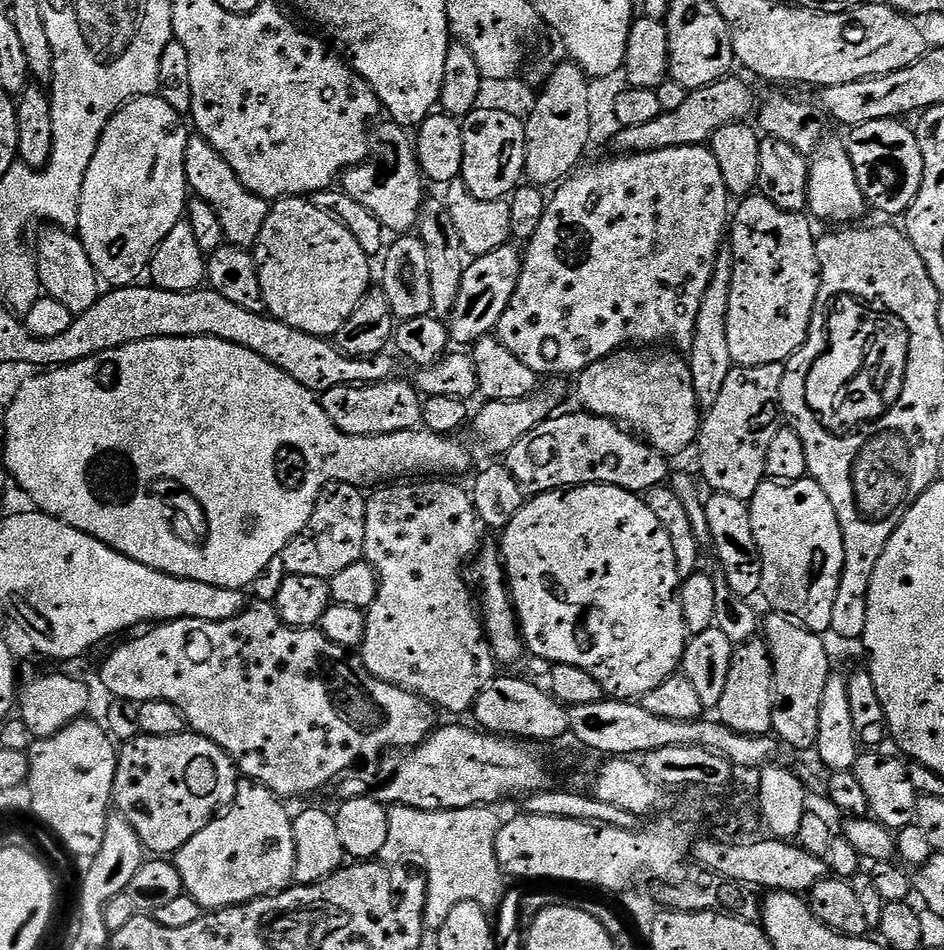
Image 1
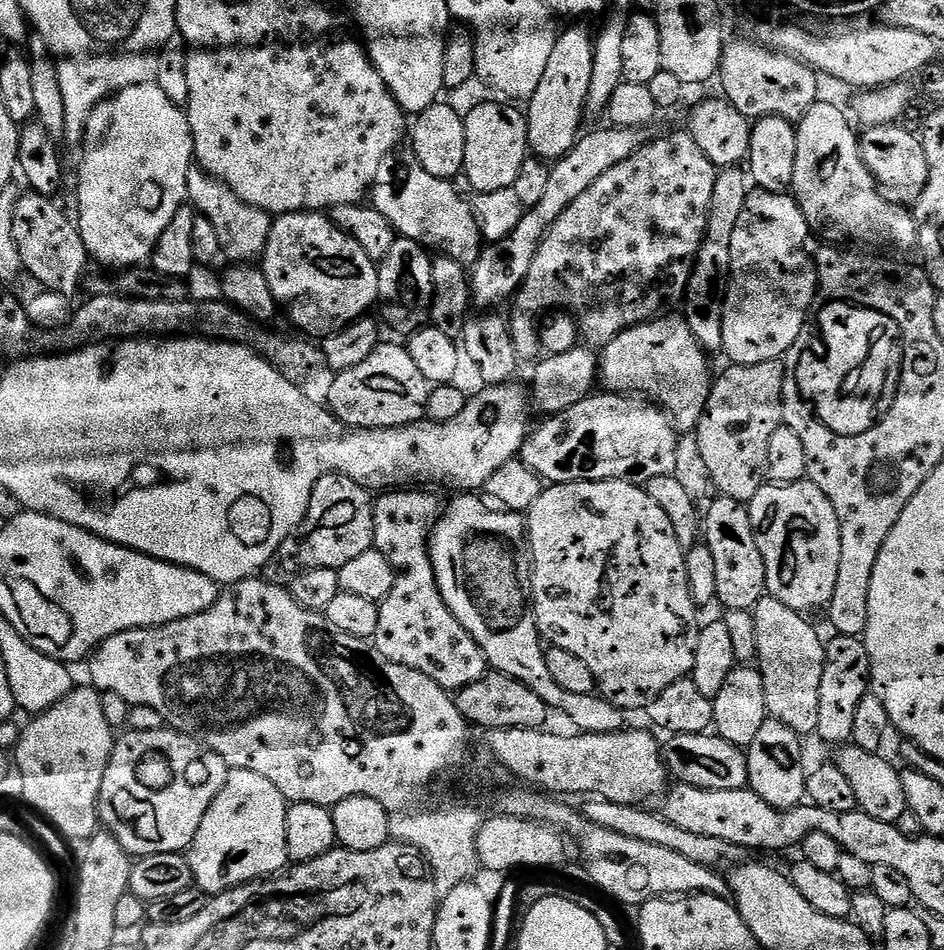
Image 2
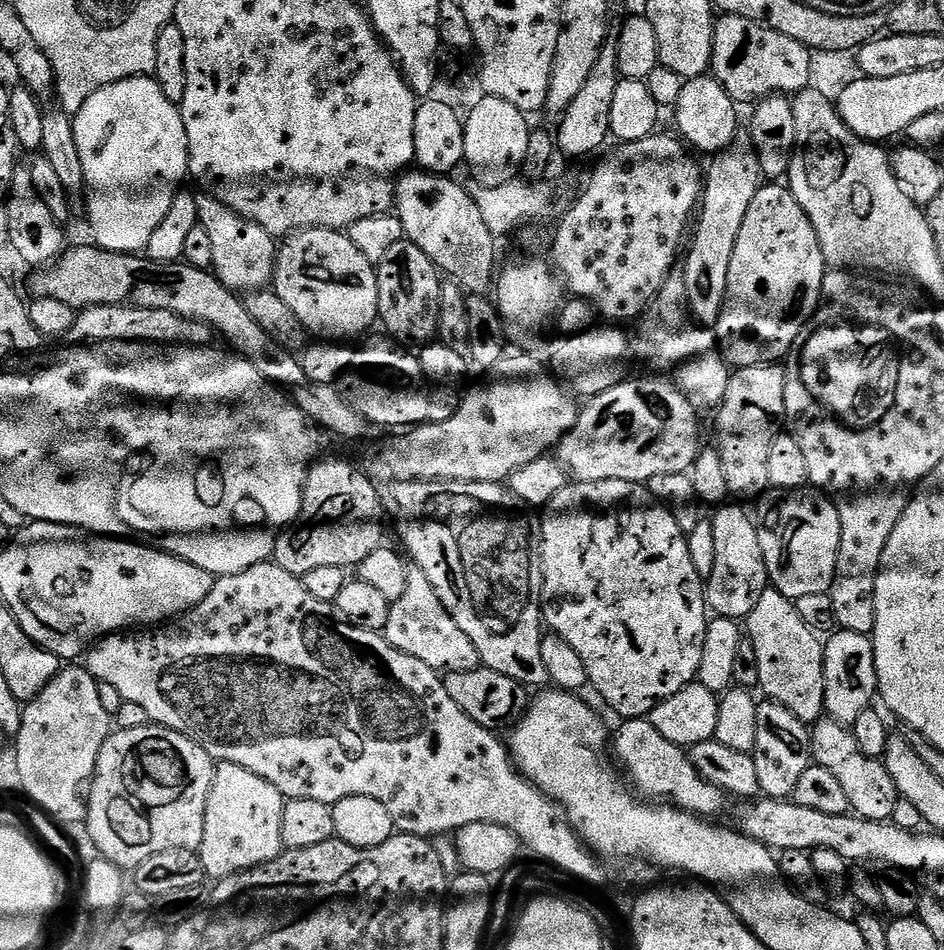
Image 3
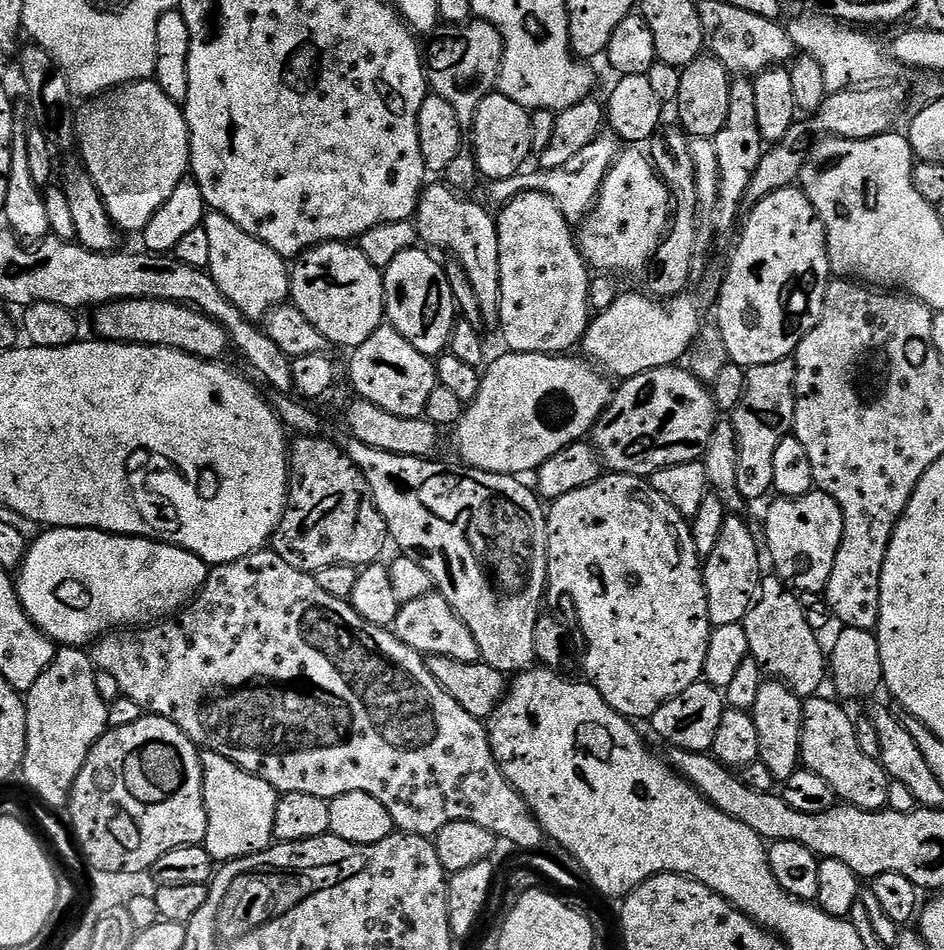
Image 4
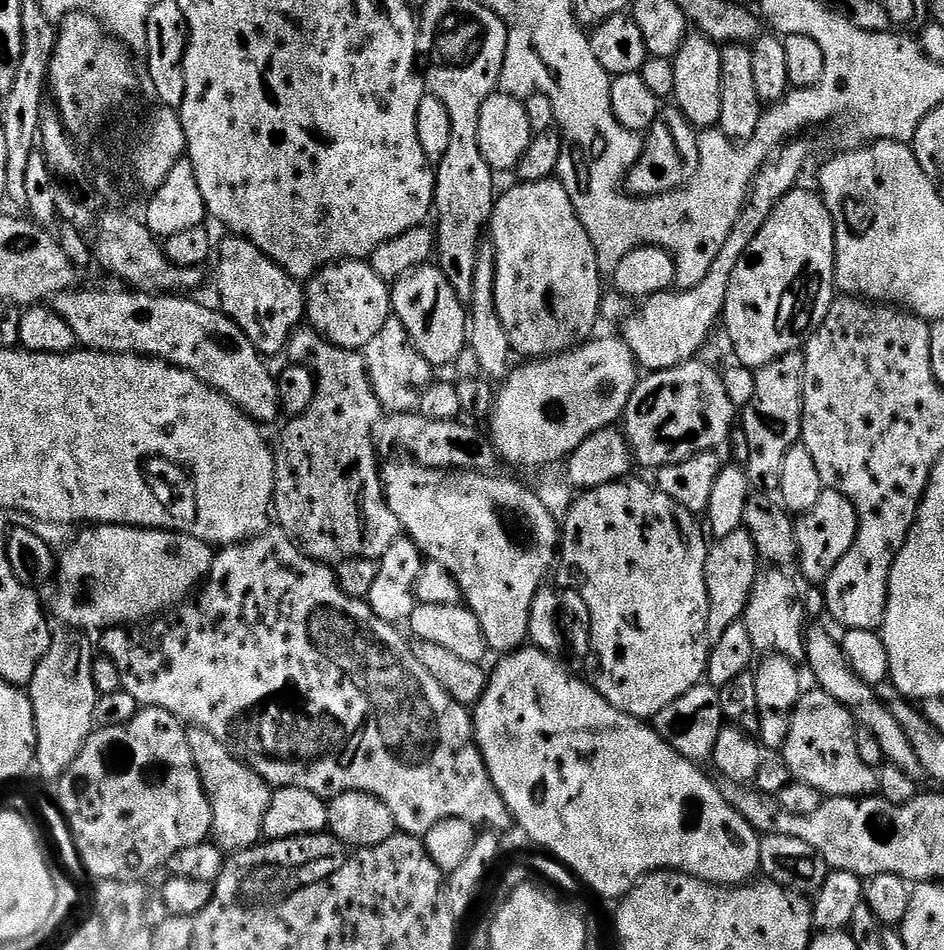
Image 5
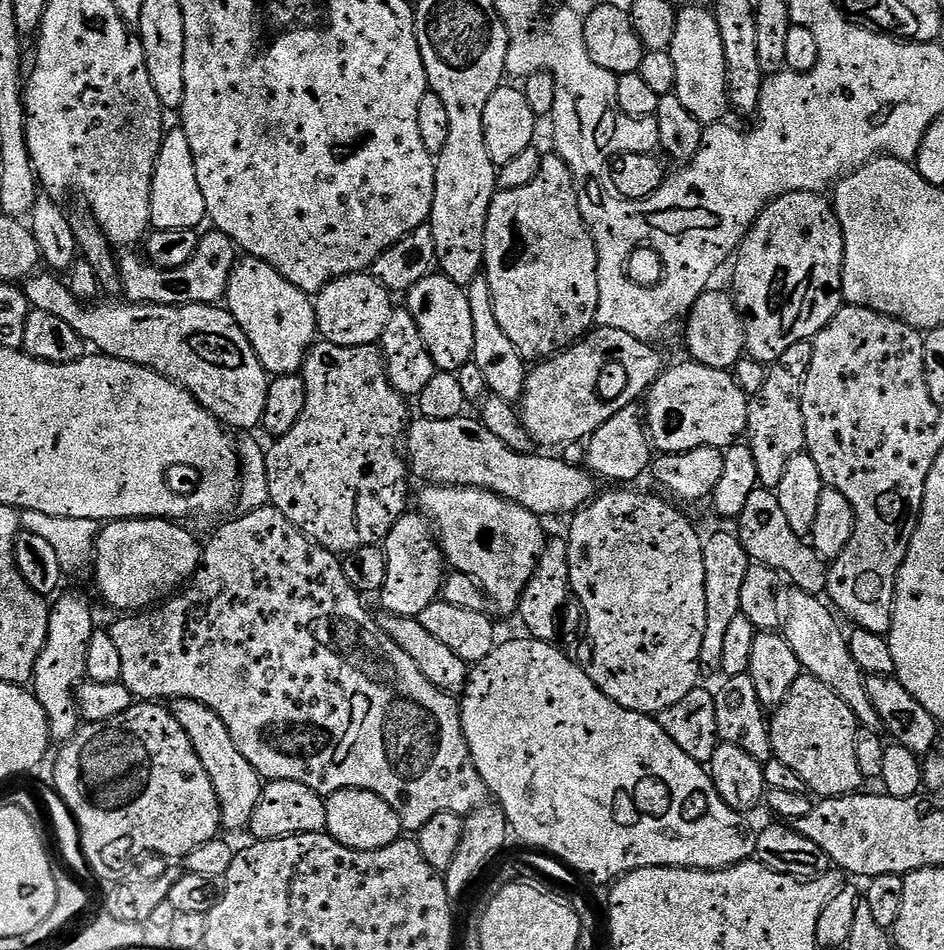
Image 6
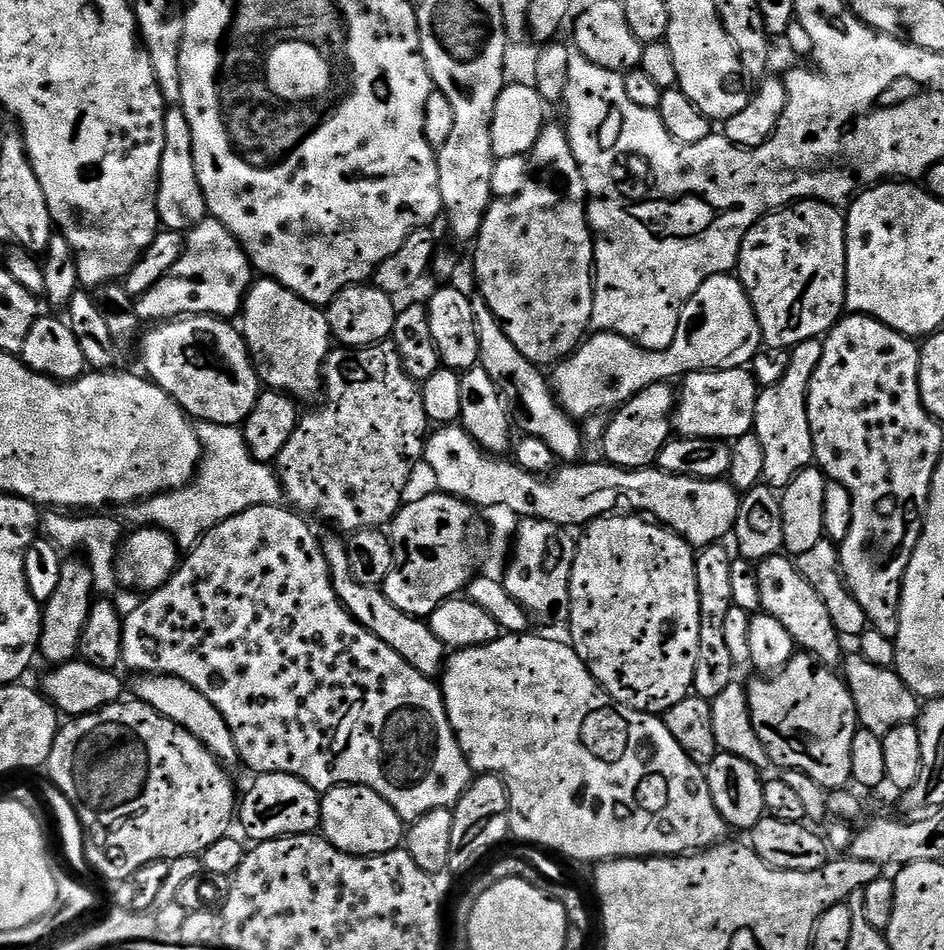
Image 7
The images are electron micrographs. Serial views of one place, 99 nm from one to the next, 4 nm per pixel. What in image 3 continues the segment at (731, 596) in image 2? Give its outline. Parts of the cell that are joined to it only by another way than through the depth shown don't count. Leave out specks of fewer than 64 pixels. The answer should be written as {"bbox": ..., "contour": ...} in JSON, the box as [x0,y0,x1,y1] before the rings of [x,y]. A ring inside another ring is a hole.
{"bbox":[706,503,770,621],"contour":[[[739,503],[728,504],[710,517],[714,530],[714,570],[706,578],[706,599],[716,616],[747,621],[750,610],[770,586],[755,519]]]}

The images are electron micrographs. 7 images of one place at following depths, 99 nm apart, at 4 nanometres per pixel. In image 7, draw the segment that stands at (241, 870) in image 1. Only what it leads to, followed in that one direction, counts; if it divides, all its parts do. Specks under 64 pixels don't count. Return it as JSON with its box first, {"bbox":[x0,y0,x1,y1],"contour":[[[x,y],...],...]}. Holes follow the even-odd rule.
{"bbox":[130,674,237,765],"contour":[[[140,674],[137,680],[130,684],[130,692],[143,704],[149,704],[158,714],[182,726],[194,738],[202,741],[216,755],[216,759],[225,765],[237,763],[236,743],[230,734],[230,726],[226,726],[226,718],[222,718],[219,710],[211,704],[194,686],[182,682],[182,678],[174,678],[163,674]]]}

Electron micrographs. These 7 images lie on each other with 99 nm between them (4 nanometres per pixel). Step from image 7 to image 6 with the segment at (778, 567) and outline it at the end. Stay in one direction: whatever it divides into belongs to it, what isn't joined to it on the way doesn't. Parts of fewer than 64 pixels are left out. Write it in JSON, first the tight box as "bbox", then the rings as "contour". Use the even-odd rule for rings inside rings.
{"bbox":[782,590,882,732],"contour":[[[799,590],[789,593],[782,612],[782,635],[790,650],[794,650],[794,658],[798,658],[801,669],[807,675],[818,678],[818,682],[826,682],[826,686],[830,686],[830,690],[834,690],[834,694],[850,706],[860,728],[880,732],[882,725],[878,710],[874,710],[874,702],[870,702],[870,694],[866,690],[866,674],[858,662],[854,662],[854,654],[850,654],[848,636],[840,629],[837,613],[820,596]]]}

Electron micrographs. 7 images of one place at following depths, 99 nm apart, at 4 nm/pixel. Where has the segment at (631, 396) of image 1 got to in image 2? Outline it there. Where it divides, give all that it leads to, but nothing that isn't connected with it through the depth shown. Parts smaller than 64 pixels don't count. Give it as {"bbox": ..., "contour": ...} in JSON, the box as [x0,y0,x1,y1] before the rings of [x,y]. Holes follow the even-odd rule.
{"bbox":[598,314,714,434],"contour":[[[661,314],[655,320],[647,320],[645,324],[622,330],[622,334],[618,334],[608,344],[603,345],[598,356],[598,380],[601,385],[605,384],[608,387],[605,389],[609,393],[635,394],[637,397],[647,398],[668,413],[673,425],[681,433],[692,434],[700,425],[700,419],[712,393],[714,371],[712,372],[711,366],[708,365],[708,360],[709,353],[705,352],[698,338],[694,338],[683,315]]]}

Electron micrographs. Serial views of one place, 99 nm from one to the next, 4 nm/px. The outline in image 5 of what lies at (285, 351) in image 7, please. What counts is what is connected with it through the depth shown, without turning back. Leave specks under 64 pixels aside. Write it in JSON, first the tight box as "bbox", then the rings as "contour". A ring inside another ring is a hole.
{"bbox":[216,234,306,358],"contour":[[[231,234],[218,244],[216,292],[220,295],[219,311],[229,316],[250,338],[261,356],[271,358],[285,351],[288,340],[301,327],[306,316],[306,292],[301,281],[282,270],[258,246]]]}

